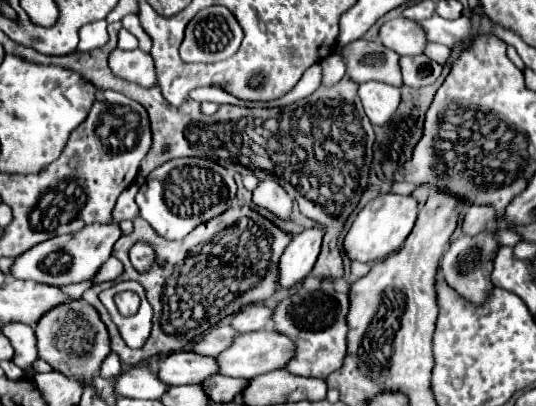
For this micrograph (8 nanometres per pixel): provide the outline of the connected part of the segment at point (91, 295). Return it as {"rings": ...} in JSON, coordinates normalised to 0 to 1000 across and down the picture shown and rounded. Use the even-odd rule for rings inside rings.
{"rings":[[[194,695],[194,700],[175,700],[175,704],[172,704],[168,714],[160,714],[160,719],[157,719],[157,729],[153,729],[153,734],[157,734],[160,744],[168,744],[168,749],[172,749],[172,754],[175,754],[175,759],[179,759],[179,764],[183,764],[187,773],[190,773],[190,788],[194,788],[194,793],[198,793],[198,768],[194,768],[194,754],[190,754],[190,744],[187,744],[183,724],[187,724],[187,719],[194,714],[194,709],[205,709],[209,700],[213,700],[213,695]]]}

